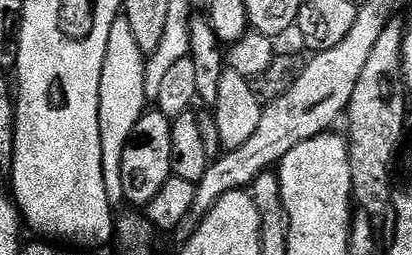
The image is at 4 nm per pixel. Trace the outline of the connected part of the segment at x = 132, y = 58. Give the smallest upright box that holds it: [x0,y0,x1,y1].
[99,16,147,208]

